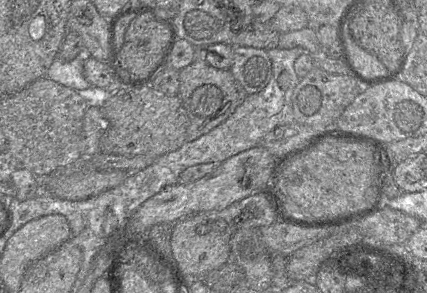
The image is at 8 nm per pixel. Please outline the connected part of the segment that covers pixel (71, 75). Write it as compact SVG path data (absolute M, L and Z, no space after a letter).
M84 55L77 56L71 61L56 57L46 72L46 76L75 91L84 90L91 86L83 74Z

